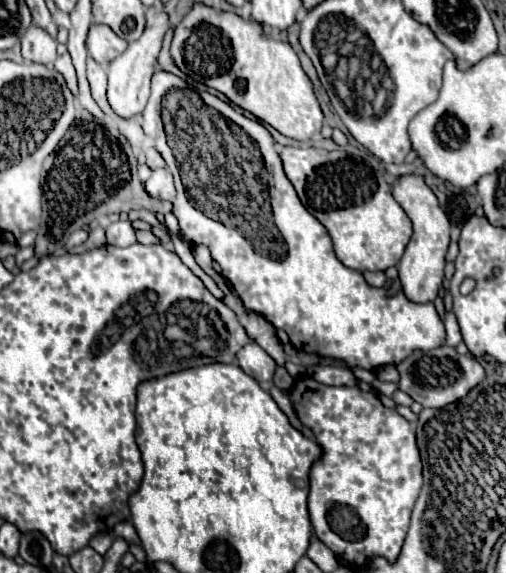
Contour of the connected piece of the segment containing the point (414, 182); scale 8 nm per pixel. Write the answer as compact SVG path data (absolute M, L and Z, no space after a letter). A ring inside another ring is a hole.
M404 174L394 178L392 182L392 194L412 220L414 232L410 242L406 244L406 250L398 262L398 272L400 272L400 282L404 288L404 294L414 300L414 302L432 302L444 280L444 256L451 241L451 221L440 204L436 194L428 188L422 176L418 174Z

